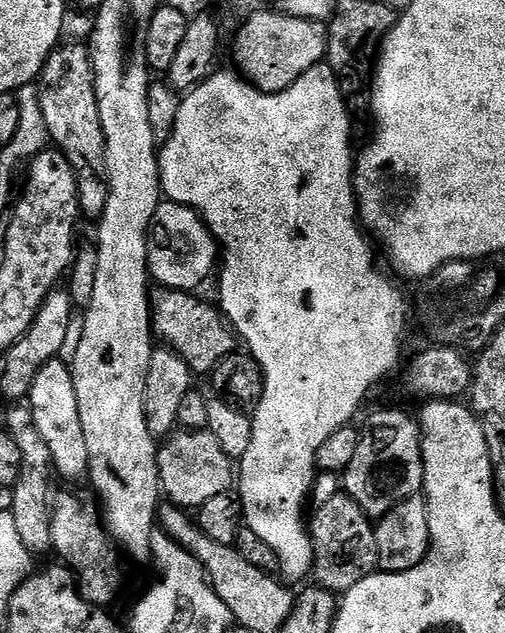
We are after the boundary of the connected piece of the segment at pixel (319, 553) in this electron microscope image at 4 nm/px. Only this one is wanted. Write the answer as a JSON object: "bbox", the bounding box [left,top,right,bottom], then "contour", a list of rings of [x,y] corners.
{"bbox":[308,494,377,592],"contour":[[[344,494],[331,498],[314,512],[313,524],[308,525],[313,537],[312,579],[317,579],[314,581],[328,592],[350,592],[363,578],[374,575],[377,562],[374,525],[364,510]]]}

